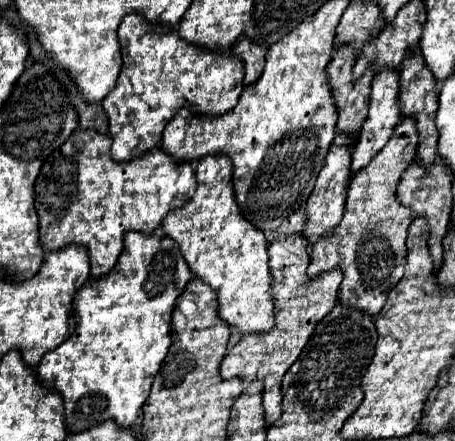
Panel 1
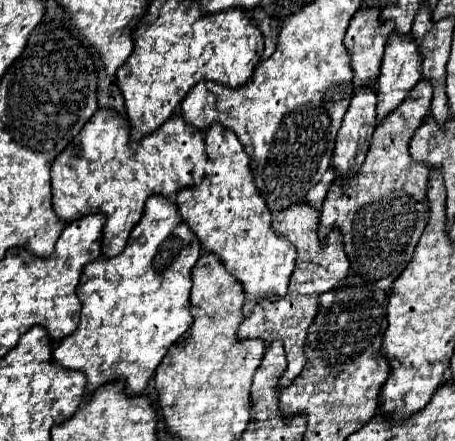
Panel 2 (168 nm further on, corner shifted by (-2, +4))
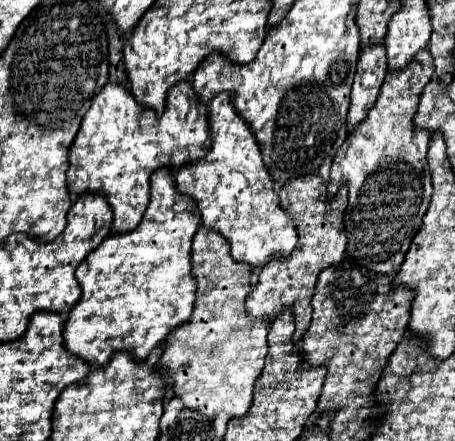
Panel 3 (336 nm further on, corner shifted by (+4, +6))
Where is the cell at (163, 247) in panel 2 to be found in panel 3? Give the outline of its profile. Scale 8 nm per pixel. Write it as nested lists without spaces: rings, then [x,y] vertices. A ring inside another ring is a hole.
[[[160,168],[150,178],[150,204],[140,222],[130,232],[108,236],[76,270],[76,278],[82,286],[82,296],[70,310],[64,344],[78,358],[86,360],[92,368],[104,366],[110,356],[118,350],[128,350],[136,360],[146,360],[148,354],[160,346],[166,336],[170,336],[184,320],[190,318],[196,302],[196,278],[192,276],[190,248],[192,238],[200,226],[200,210],[194,198],[180,194],[174,182],[174,174],[168,168]]]

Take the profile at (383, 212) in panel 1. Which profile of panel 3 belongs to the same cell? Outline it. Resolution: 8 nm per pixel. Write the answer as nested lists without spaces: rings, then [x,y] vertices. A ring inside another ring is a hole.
[[[428,48],[420,50],[412,62],[400,70],[398,74],[386,74],[386,80],[382,84],[380,96],[376,104],[368,110],[368,116],[348,134],[344,146],[334,156],[332,162],[332,172],[330,172],[330,182],[328,182],[328,192],[334,196],[334,190],[340,190],[340,186],[348,184],[350,188],[350,198],[348,198],[348,208],[344,216],[346,224],[346,234],[348,234],[348,254],[356,256],[354,260],[374,272],[396,272],[400,264],[404,262],[404,256],[408,252],[408,246],[412,238],[416,236],[416,230],[420,230],[422,216],[430,204],[432,196],[432,176],[426,168],[426,154],[428,154],[428,142],[430,134],[428,130],[420,130],[414,126],[414,114],[418,110],[420,94],[428,80],[434,74],[432,66],[432,56]]]

